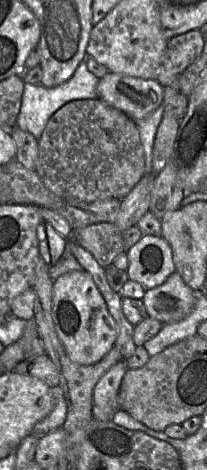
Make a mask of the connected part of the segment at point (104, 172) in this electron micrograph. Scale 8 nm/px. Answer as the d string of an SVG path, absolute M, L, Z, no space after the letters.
M99 98L73 100L55 111L38 139L36 172L64 201L122 201L145 174L145 154L136 122Z

